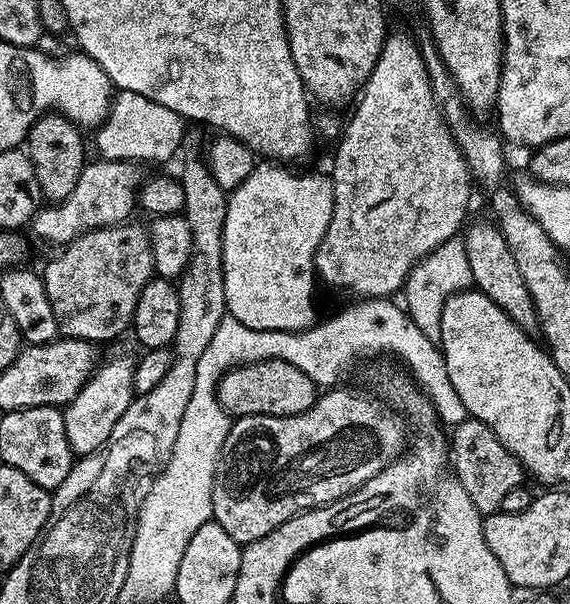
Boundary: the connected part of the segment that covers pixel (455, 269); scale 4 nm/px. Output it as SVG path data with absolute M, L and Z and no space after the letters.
M461 237L446 239L443 244L437 246L430 253L426 253L411 268L403 286L406 312L414 321L415 326L419 327L428 339L438 342L443 335L443 309L447 298L456 292L466 290L472 283L466 240Z

